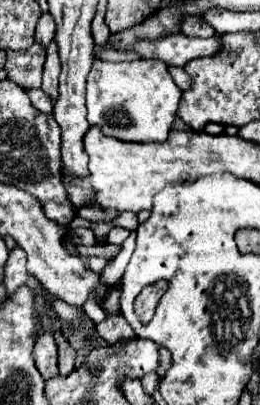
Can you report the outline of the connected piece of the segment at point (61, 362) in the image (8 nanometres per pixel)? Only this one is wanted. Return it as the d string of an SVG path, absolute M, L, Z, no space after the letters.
M54 333L56 337L56 345L58 345L58 369L60 375L66 377L70 371L74 371L74 363L76 363L76 351L70 347L70 343L64 339L62 333Z

